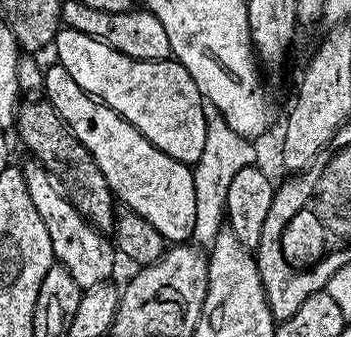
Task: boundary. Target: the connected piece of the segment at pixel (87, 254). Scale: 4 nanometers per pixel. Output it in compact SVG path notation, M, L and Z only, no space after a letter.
M26 160L21 163L21 167L24 184L28 184L28 196L32 196L32 204L36 204L36 212L40 212L44 228L48 228L48 240L52 240L52 252L57 265L68 268L72 280L76 280L82 290L96 288L98 284L111 281L115 277L114 258L116 259L113 241L87 222L84 216L80 216L80 212L76 212L76 208L66 199L42 163Z

